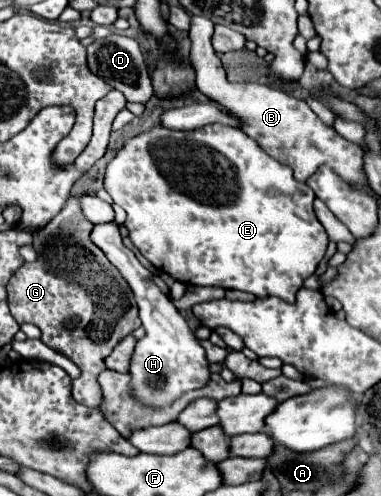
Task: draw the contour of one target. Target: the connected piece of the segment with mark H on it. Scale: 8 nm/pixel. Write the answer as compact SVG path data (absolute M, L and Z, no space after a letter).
M99 223L93 225L91 241L101 247L101 251L107 255L107 259L119 269L123 279L131 285L139 315L143 321L145 337L137 341L135 351L131 355L129 363L129 375L131 375L131 395L143 403L145 407L169 407L175 399L179 399L183 393L205 387L207 379L211 375L209 361L205 355L205 349L201 347L195 333L189 329L187 321L181 317L181 313L173 307L171 299L159 291L159 287L151 281L151 273L137 261L133 251L129 251L119 235L119 229L115 223Z

